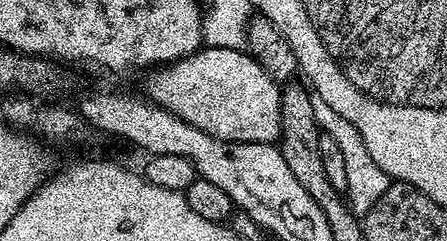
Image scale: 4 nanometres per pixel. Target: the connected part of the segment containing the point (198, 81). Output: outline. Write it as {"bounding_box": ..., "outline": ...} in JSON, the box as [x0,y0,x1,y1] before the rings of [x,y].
{"bounding_box":[146,46,281,144],"outline":[[[204,46],[184,59],[172,63],[164,63],[146,72],[146,98],[156,103],[161,109],[181,117],[181,121],[189,121],[189,125],[197,125],[214,139],[221,141],[237,141],[238,143],[269,143],[274,144],[280,138],[281,125],[281,90],[280,84],[261,69],[259,62],[246,50],[221,49],[220,47]]]}

